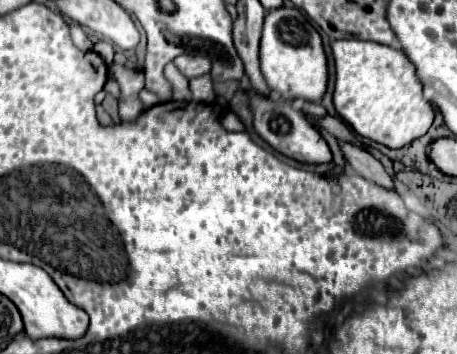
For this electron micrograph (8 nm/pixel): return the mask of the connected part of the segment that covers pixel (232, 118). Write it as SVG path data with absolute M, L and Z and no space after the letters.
M228 112L228 114L222 116L222 126L224 126L228 132L240 132L240 130L244 130L244 124L242 124L242 122L238 120L238 116L232 114L232 112Z

